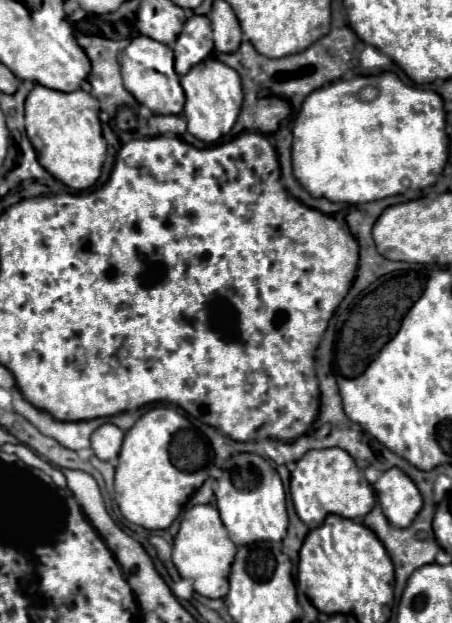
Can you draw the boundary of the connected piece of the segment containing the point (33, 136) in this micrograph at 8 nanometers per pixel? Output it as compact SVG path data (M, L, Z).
M35 85L25 101L25 129L37 151L39 163L55 179L75 191L85 191L97 183L105 161L107 143L101 135L99 101L87 91L77 89L73 93L63 93Z

